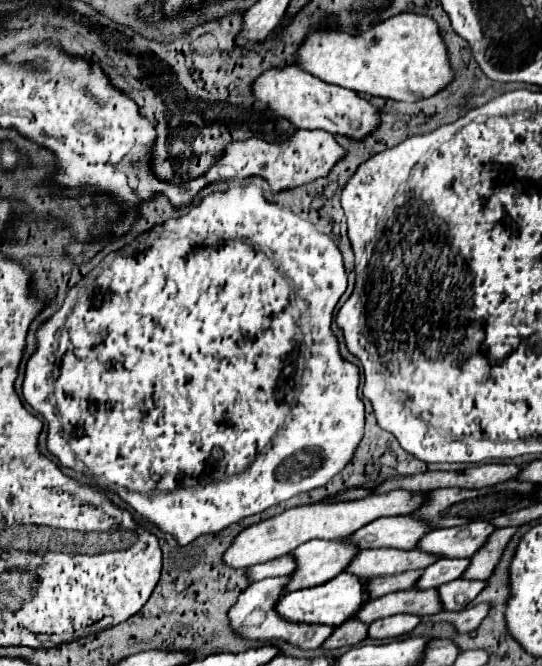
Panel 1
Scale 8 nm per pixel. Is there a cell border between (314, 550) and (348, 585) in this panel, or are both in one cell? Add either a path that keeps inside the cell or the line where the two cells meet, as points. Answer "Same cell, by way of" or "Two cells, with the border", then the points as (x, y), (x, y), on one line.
Two cells, with the border (283, 593), (316, 587), (343, 573)

